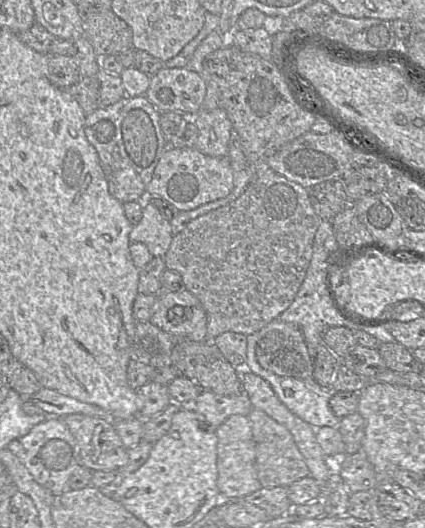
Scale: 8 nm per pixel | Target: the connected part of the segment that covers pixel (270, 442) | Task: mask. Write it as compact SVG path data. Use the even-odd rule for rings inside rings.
M258 409L248 415L255 445L256 470L262 488L288 487L310 475L309 469L289 430Z

